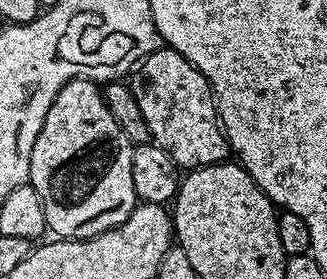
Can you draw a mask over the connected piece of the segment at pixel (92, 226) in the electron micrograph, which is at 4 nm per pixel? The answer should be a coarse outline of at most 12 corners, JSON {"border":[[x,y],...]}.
{"border":[[103,90],[58,92],[30,179],[55,238],[118,229],[139,204],[134,142]]}

